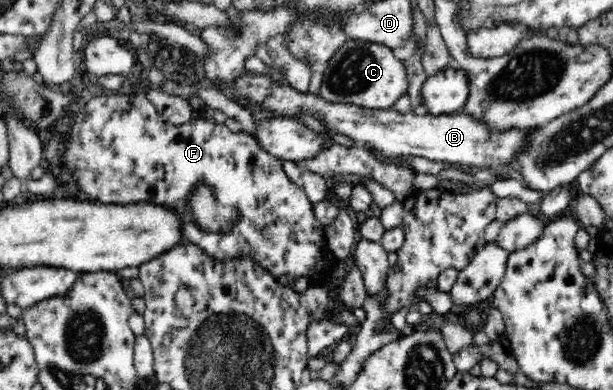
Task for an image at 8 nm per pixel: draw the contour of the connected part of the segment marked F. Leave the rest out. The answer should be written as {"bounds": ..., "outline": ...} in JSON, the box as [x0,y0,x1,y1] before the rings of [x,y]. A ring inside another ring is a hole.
{"bounds":[64,92,336,286],"outline":[[[134,92],[131,95],[102,95],[94,97],[89,101],[84,110],[79,112],[74,118],[74,125],[70,126],[71,137],[67,142],[67,147],[64,150],[65,161],[67,162],[68,170],[72,171],[75,180],[78,181],[81,189],[88,194],[88,197],[93,202],[103,204],[114,205],[133,205],[142,204],[142,202],[148,202],[167,208],[168,210],[179,210],[180,217],[182,218],[182,230],[181,239],[184,244],[192,244],[198,246],[202,250],[206,251],[206,254],[212,258],[217,259],[218,262],[228,263],[228,260],[234,260],[234,258],[251,258],[251,261],[260,268],[263,268],[268,274],[272,274],[274,278],[278,279],[280,276],[287,276],[290,283],[295,282],[298,278],[304,278],[308,283],[308,286],[330,286],[332,282],[332,272],[334,272],[334,266],[336,266],[336,258],[332,255],[332,252],[328,249],[327,236],[325,225],[320,224],[318,219],[313,213],[312,201],[308,198],[305,190],[300,186],[300,183],[294,183],[287,176],[284,170],[284,161],[279,158],[270,156],[267,152],[264,152],[259,144],[254,140],[254,137],[243,130],[238,133],[234,133],[224,125],[224,123],[218,123],[209,114],[205,114],[199,119],[190,119],[181,125],[174,125],[168,122],[157,111],[157,108],[147,99],[145,94]],[[220,204],[226,204],[226,206],[232,206],[238,214],[240,214],[240,220],[234,224],[232,228],[232,222],[228,218],[224,218],[222,214],[218,214],[218,206]]]}

